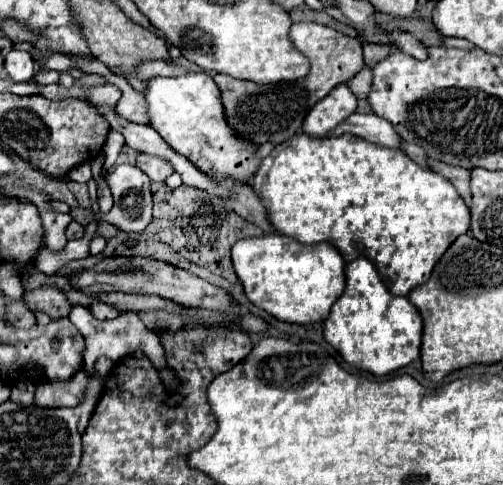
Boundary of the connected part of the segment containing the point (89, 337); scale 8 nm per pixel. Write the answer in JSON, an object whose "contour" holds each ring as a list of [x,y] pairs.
{"contour":[[[74,305],[68,317],[72,319],[72,323],[78,327],[78,331],[80,331],[80,333],[84,335],[84,339],[86,339],[84,369],[86,369],[88,373],[92,371],[92,363],[100,356],[106,356],[110,359],[120,359],[123,358],[126,353],[136,353],[136,351],[140,351],[140,353],[144,353],[144,355],[154,363],[154,367],[158,369],[158,373],[160,373],[166,389],[176,389],[176,387],[178,387],[178,377],[176,377],[176,375],[172,373],[172,369],[168,369],[168,365],[166,365],[164,347],[162,347],[162,343],[160,343],[160,337],[158,337],[154,331],[146,329],[146,325],[136,317],[134,311],[124,311],[124,313],[120,313],[116,319],[100,321],[100,319],[96,319],[96,317],[92,317],[92,313],[90,313],[86,307]]]}

